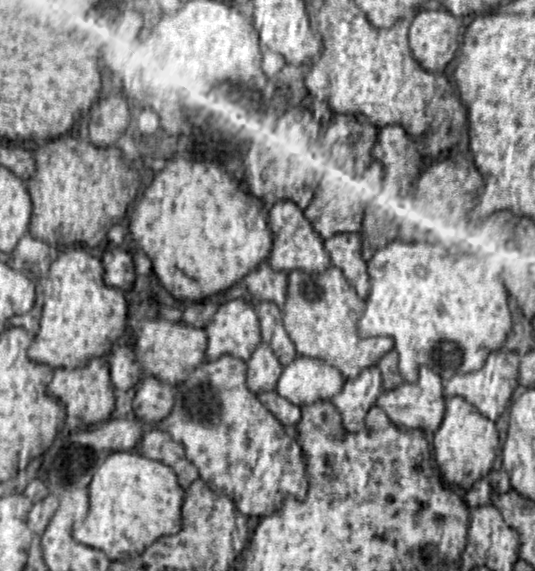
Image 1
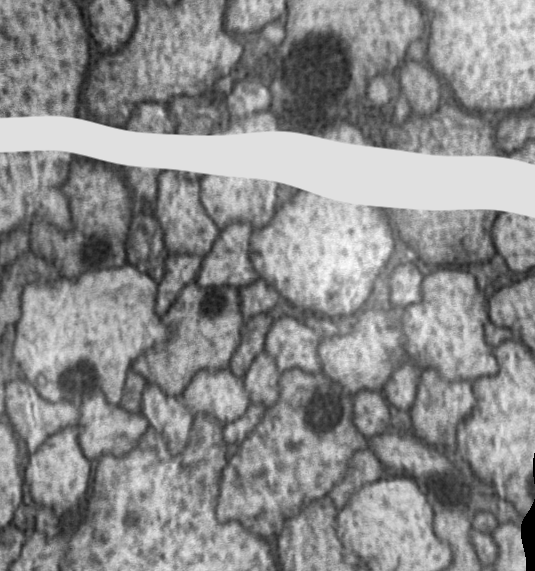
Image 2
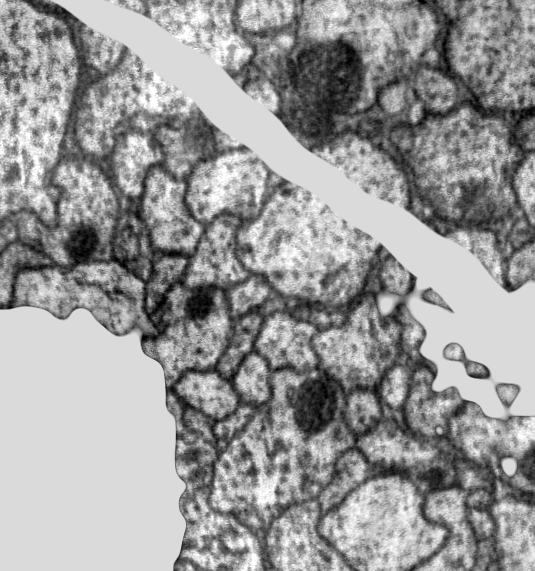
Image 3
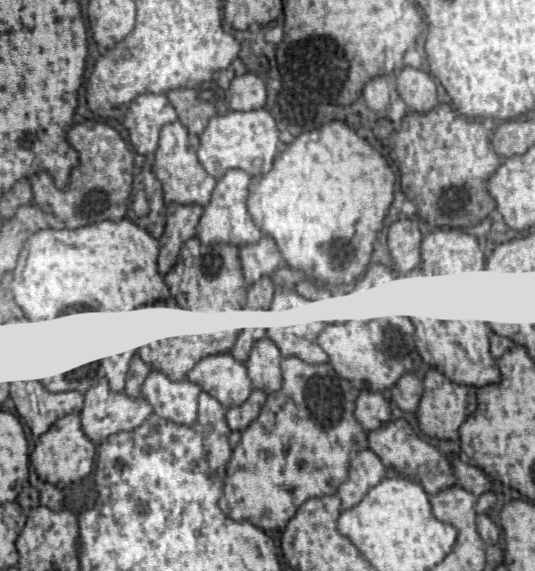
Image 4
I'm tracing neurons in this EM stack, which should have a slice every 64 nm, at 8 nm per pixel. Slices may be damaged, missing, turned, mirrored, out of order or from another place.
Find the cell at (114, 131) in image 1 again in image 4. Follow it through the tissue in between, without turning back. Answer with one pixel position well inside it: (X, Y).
(419, 91)

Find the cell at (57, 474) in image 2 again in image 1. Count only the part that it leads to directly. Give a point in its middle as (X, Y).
(465, 444)

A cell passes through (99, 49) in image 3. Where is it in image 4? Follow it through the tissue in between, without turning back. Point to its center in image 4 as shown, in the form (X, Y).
(112, 11)

